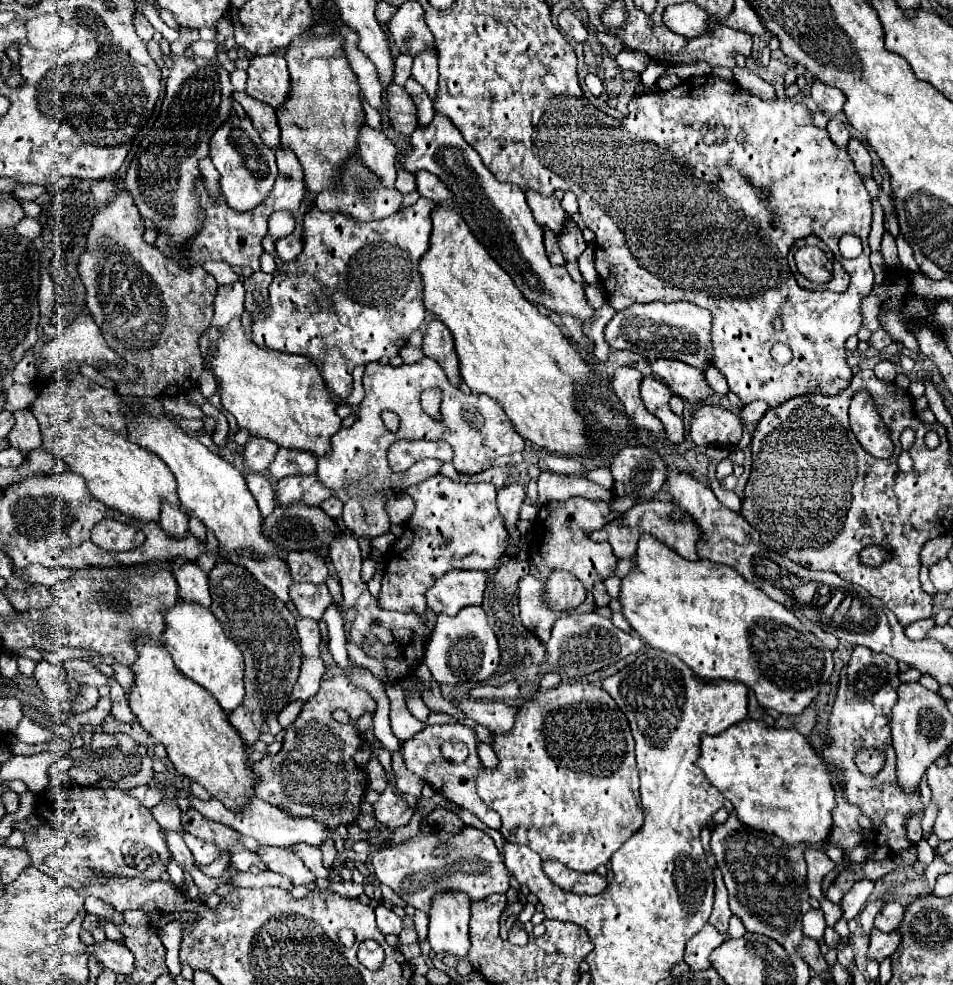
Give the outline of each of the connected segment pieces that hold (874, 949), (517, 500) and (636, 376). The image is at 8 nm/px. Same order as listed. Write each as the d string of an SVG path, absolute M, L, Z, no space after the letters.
M872 929L870 935L870 947L868 947L868 957L874 957L878 961L882 961L884 957L890 957L898 945L902 941L900 931L892 931L892 933L880 933L878 929Z
M510 483L498 491L498 509L500 509L500 515L510 533L512 545L518 545L516 541L520 539L520 531L518 531L516 523L520 517L520 505L522 505L524 497L526 497L526 493L518 483Z
M620 367L612 377L612 391L616 393L620 405L624 407L624 413L634 421L636 427L652 433L656 439L668 441L664 437L664 429L660 421L656 421L656 417L652 417L652 413L648 413L644 409L644 403L640 401L640 381L642 381L642 373L638 369Z

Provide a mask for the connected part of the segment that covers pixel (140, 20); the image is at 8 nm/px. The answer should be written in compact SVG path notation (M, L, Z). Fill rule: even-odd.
M140 13L134 15L134 27L136 27L138 37L140 37L144 43L148 43L148 41L152 39L152 35L154 35L154 27L152 27L152 25L148 23L148 19L142 17Z

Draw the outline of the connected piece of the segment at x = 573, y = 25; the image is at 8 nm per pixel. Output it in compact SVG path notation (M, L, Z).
M564 9L558 15L558 25L563 34L572 37L576 42L584 43L588 37L588 31L573 14L570 9Z

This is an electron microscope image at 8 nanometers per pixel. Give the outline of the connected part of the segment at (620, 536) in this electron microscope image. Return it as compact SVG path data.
M656 499L656 501L634 505L630 511L626 511L620 517L616 517L608 525L604 525L602 529L588 533L588 537L592 541L608 541L612 545L612 549L614 549L618 559L630 559L636 553L636 543L638 543L642 533L650 533L650 535L658 537L664 545L668 545L670 549L674 549L678 555L682 555L688 561L696 561L698 559L698 555L696 555L696 541L700 537L700 531L690 521L690 517L680 513L680 509L672 501Z

